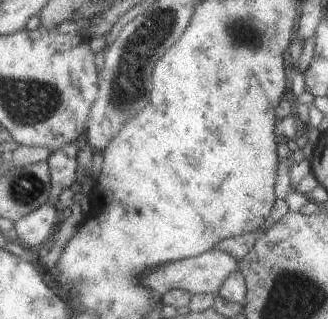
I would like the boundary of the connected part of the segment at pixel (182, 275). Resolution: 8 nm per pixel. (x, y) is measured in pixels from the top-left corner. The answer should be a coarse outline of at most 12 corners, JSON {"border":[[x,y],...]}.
{"border":[[212,248],[144,274],[140,284],[216,294],[238,260]]}

